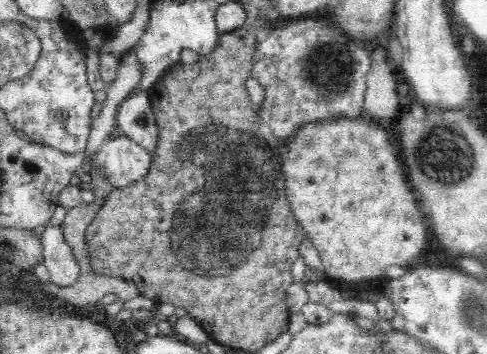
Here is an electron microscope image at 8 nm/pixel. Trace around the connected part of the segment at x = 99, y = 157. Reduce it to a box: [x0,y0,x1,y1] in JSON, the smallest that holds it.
[91,134,152,191]

